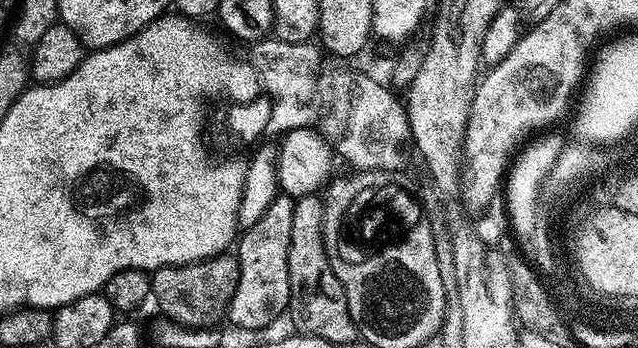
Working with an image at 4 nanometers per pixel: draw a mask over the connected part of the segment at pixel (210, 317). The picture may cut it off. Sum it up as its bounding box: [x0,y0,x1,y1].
[151,254,240,328]

